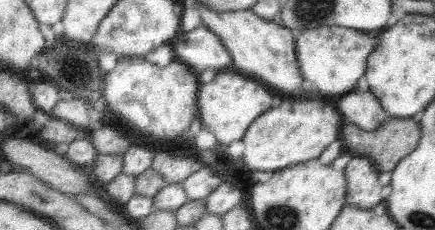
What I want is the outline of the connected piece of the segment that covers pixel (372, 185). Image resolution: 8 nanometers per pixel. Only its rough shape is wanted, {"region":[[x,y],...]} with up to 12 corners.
{"region":[[353,157],[343,172],[347,204],[371,210],[383,200],[380,171]]}

